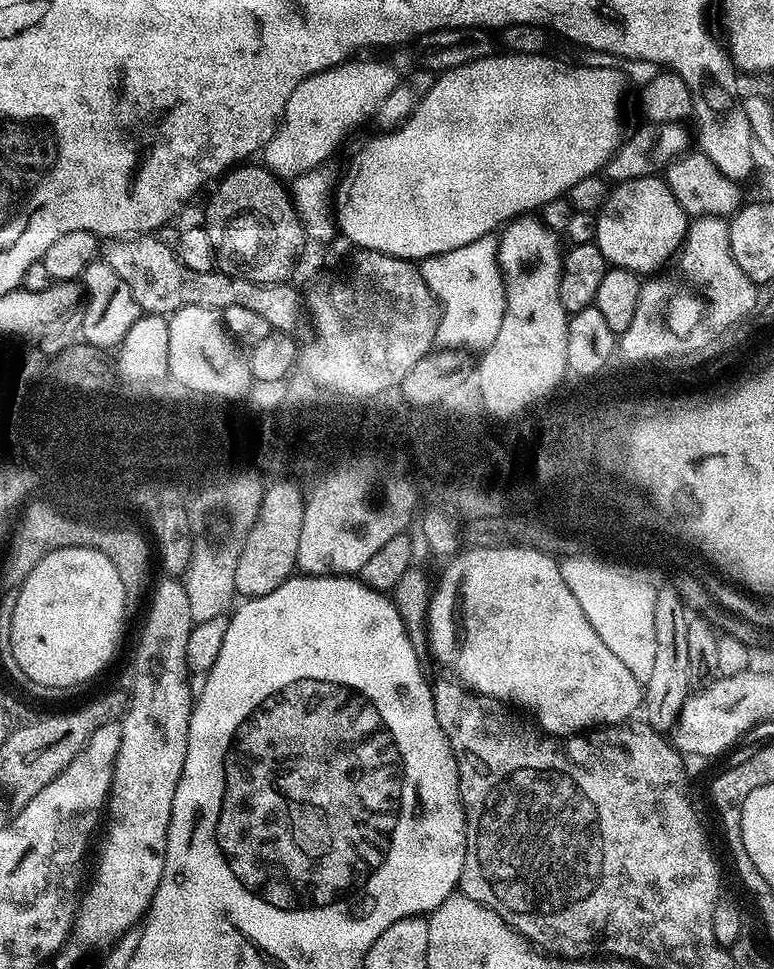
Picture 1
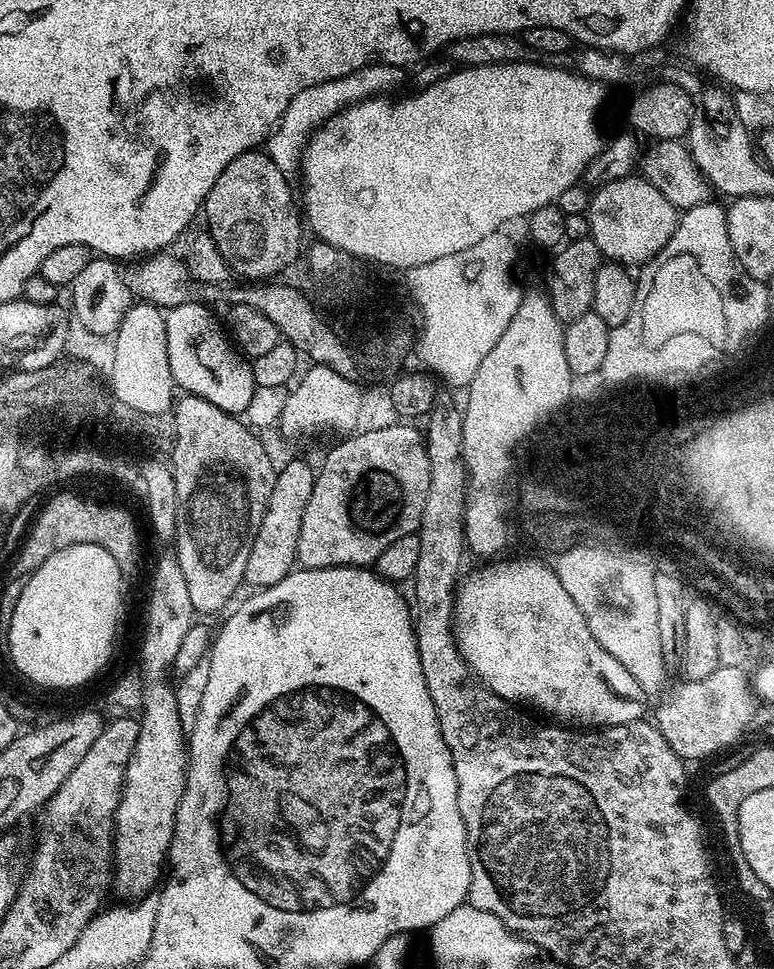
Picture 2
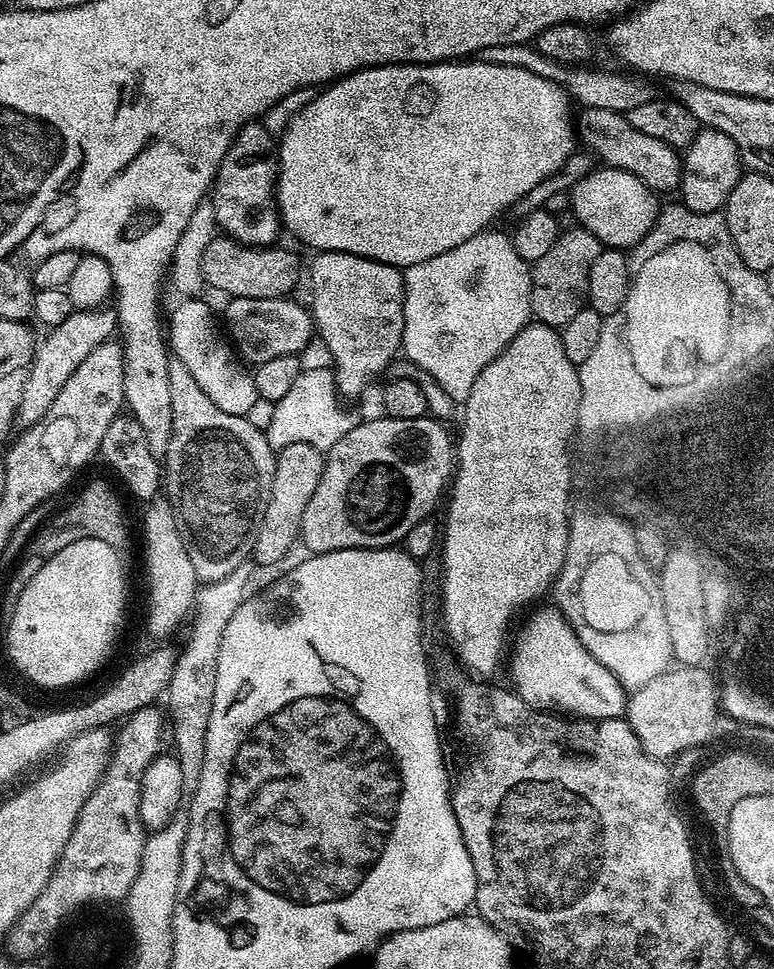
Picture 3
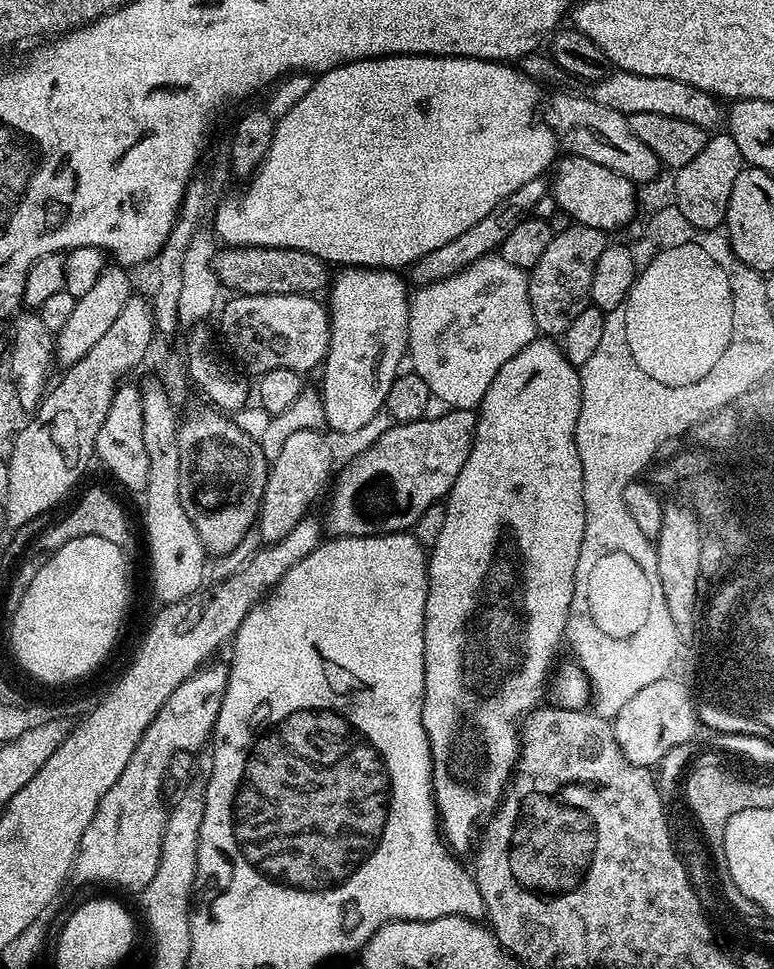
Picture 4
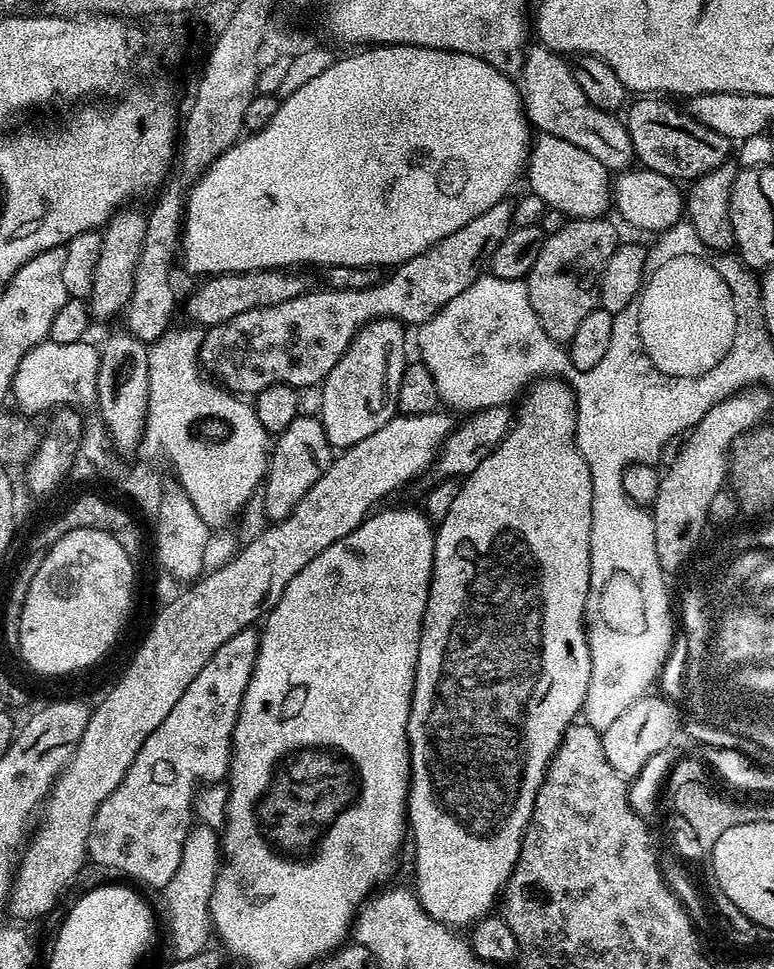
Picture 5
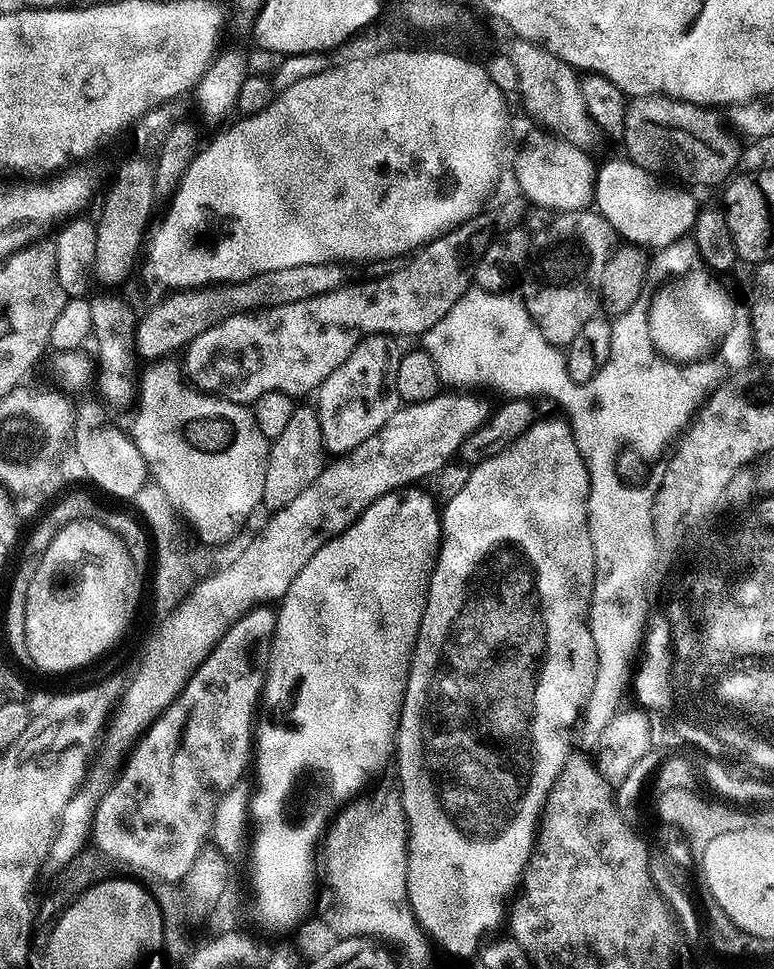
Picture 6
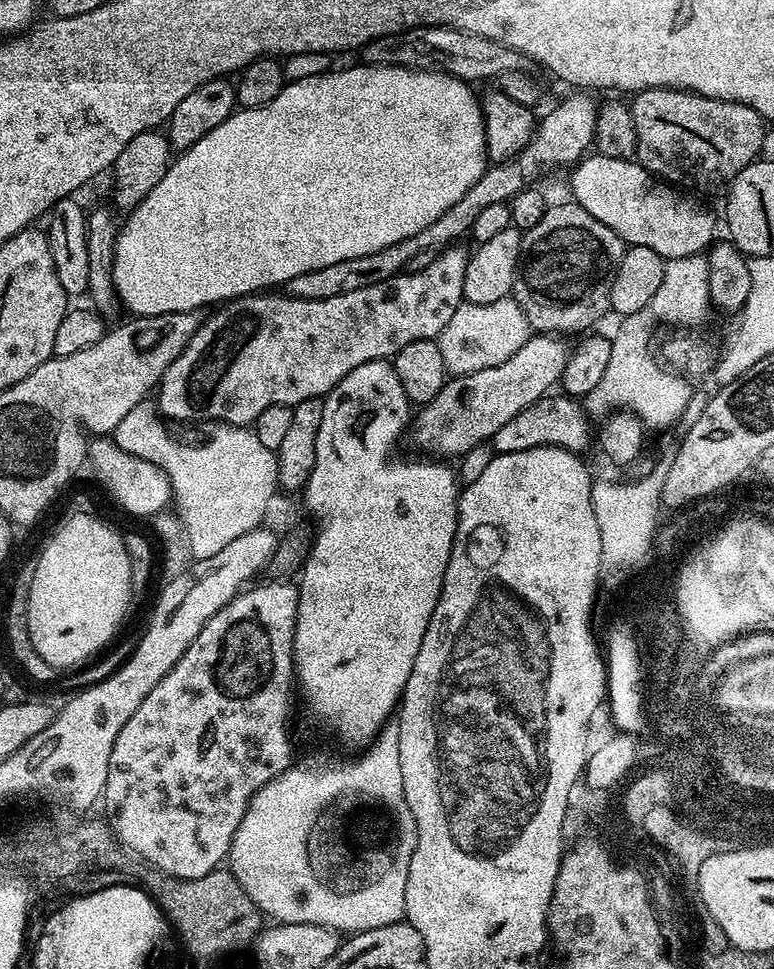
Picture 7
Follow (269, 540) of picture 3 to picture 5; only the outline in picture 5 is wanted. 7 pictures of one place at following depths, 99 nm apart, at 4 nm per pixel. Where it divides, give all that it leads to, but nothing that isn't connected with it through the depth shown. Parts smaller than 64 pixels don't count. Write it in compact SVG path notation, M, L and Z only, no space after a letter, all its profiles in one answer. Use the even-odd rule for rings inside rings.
M301 414L296 416L294 422L290 422L290 426L286 426L286 430L275 437L270 448L268 471L262 481L265 488L265 514L267 519L275 522L289 516L294 510L294 506L298 506L298 502L302 502L306 490L310 490L310 486L314 486L314 482L318 482L318 478L322 478L322 474L333 459L334 445L326 438L324 423L315 415Z

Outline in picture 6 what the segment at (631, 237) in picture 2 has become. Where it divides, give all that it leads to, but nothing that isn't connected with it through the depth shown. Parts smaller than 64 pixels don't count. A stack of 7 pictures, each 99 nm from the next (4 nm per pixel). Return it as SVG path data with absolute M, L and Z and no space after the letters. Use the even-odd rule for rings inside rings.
M544 134L540 144L525 143L525 148L516 156L516 180L520 183L519 195L523 196L529 205L548 207L554 214L562 212L579 212L587 209L593 203L596 194L596 169L583 148L576 148L570 142L558 136Z

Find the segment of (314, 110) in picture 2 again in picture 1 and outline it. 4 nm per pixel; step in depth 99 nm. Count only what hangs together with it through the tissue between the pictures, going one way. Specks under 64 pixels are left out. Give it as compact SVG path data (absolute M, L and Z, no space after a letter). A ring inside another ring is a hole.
M353 58L337 68L319 72L303 80L294 90L294 94L290 94L290 102L286 102L286 110L280 117L276 132L270 138L268 145L262 149L263 167L280 177L281 181L293 182L300 175L319 169L323 165L323 160L335 150L340 140L362 123L368 115L371 117L377 111L379 104L384 102L386 96L398 86L402 76L401 73L396 73L394 65L387 64L384 60L360 59L364 58Z

